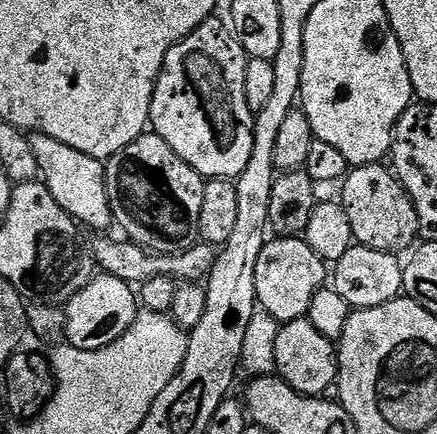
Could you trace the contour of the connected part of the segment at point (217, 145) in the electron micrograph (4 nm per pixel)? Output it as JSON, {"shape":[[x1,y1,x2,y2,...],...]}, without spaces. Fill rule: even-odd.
{"shape":[[216,16,208,18,200,25,200,29,196,33,186,36,178,45,170,48,170,52,164,61,164,67,160,69,160,75,156,78,152,107,150,108,150,126,155,134,162,136,162,140,166,140,166,144,170,144,170,148,174,148,174,152,178,156,182,156,182,160,186,160,186,164,190,164,190,168,198,171,205,180,213,178,235,180,239,178,242,172,246,172,246,164,250,164,250,152,254,152,254,124,256,119,250,104,246,100,246,68,248,67,249,57,244,53,242,44,236,39,235,34,231,32,219,34,216,31,220,26,218,19,219,17]]}

